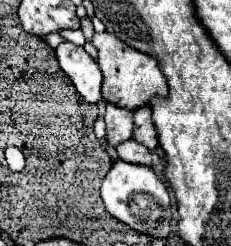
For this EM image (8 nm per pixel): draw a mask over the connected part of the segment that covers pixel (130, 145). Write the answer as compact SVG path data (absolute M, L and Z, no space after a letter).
M129 139L127 143L121 143L117 147L117 153L119 153L119 159L123 159L127 163L151 165L151 151L145 145L141 145L141 143L133 141L133 139Z

